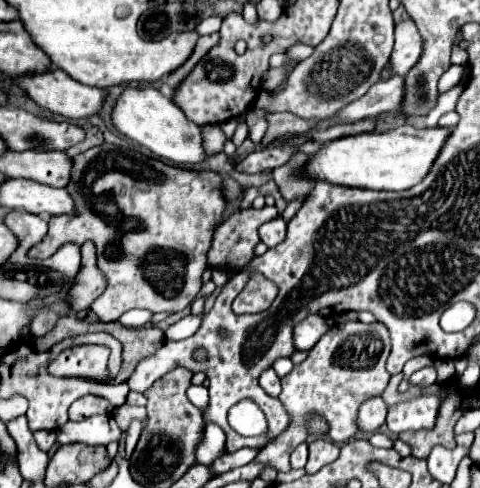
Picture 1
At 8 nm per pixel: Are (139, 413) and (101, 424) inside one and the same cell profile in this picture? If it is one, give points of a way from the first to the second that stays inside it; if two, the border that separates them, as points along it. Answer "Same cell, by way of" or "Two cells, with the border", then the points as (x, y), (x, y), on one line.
Two cells, with the border (111, 414), (113, 415), (113, 419), (115, 419), (115, 422), (118, 424), (119, 430), (123, 432)

